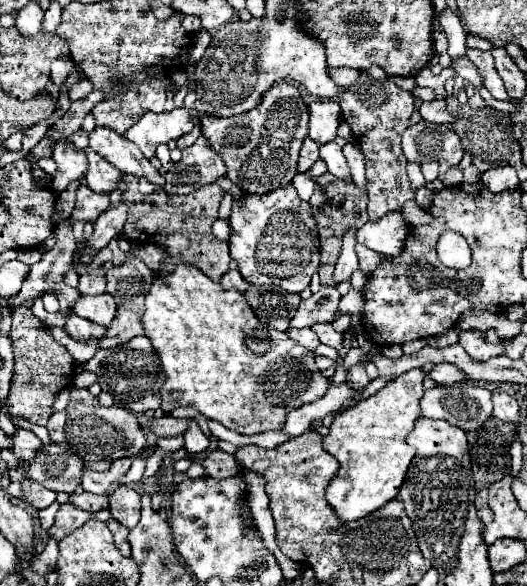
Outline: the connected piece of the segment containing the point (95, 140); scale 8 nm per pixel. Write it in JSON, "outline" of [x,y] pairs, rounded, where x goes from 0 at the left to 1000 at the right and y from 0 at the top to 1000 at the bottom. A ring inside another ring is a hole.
{"outline":[[[182,217],[171,230],[171,251],[201,268],[231,295],[250,295],[258,302],[277,302],[292,316],[311,316],[311,302],[300,299],[296,285],[258,254],[250,241],[216,227],[209,217]]]}

